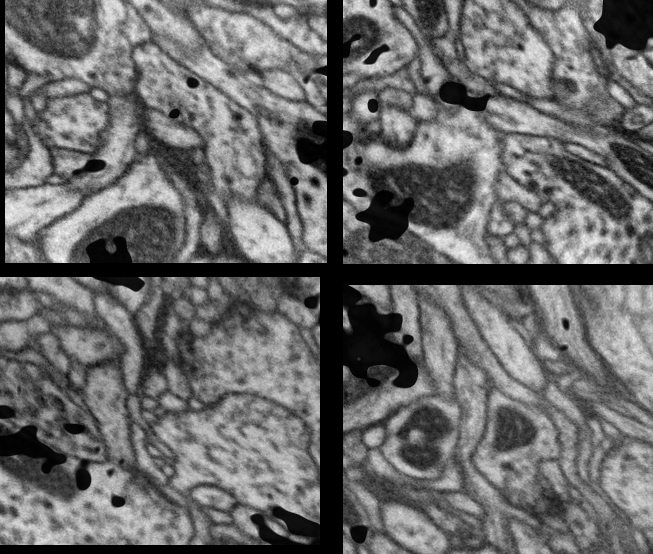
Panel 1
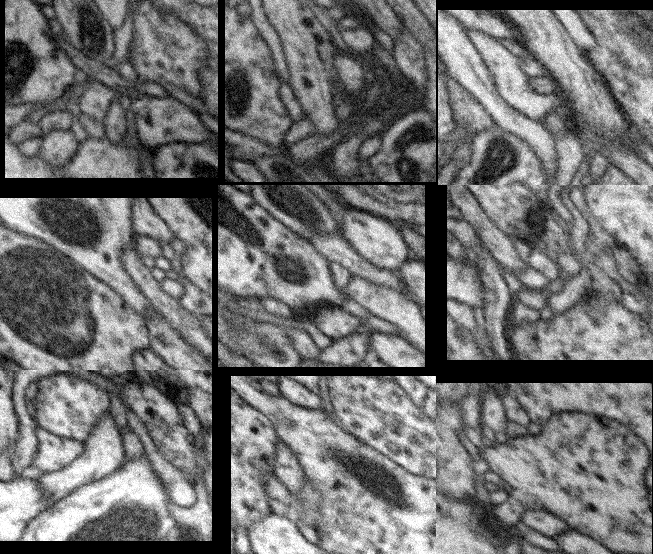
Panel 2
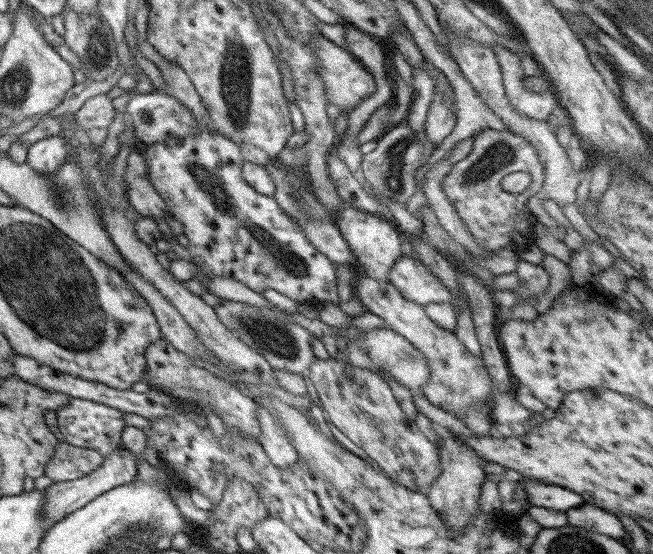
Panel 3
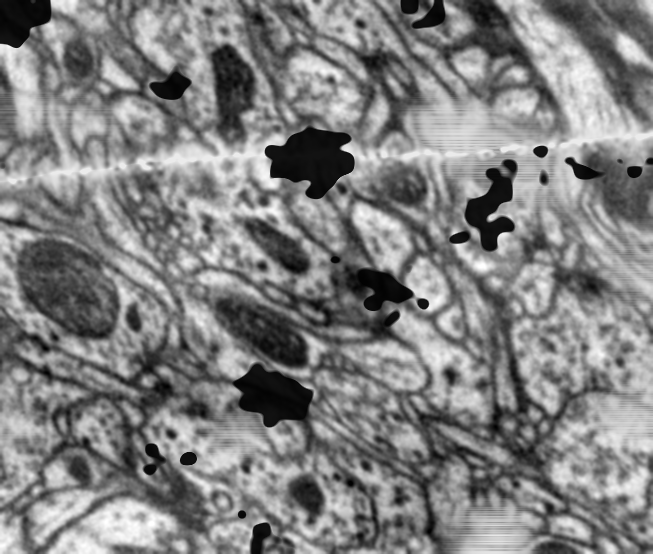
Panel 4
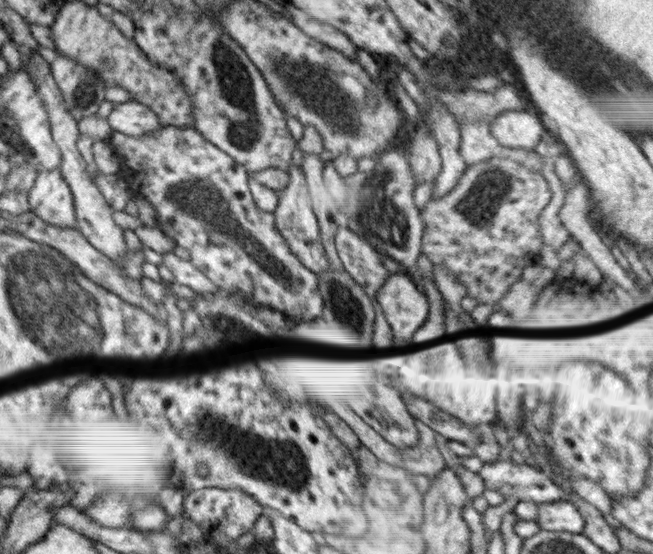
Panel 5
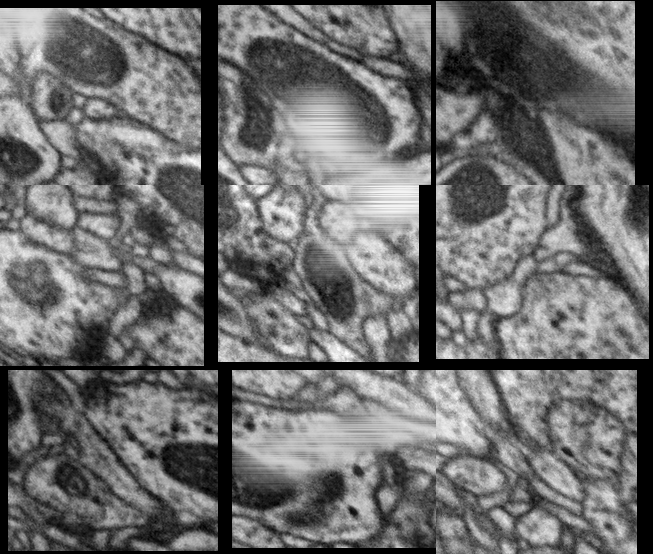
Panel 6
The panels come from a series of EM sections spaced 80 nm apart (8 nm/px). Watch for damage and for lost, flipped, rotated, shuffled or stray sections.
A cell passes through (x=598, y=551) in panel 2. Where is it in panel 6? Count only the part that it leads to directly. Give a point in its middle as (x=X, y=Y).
(x=540, y=528)

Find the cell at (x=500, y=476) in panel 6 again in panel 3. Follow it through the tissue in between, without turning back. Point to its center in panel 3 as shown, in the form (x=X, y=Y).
(x=542, y=494)

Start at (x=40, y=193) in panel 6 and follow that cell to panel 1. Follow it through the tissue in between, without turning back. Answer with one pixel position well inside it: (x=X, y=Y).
(x=397, y=126)

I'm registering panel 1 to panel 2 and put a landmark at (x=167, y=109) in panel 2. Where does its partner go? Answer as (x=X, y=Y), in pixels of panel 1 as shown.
(x=507, y=103)

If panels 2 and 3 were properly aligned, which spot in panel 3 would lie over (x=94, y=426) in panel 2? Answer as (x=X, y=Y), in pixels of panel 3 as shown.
(x=111, y=436)

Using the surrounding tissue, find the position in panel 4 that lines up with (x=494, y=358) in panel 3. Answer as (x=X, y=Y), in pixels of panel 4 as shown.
(x=500, y=364)

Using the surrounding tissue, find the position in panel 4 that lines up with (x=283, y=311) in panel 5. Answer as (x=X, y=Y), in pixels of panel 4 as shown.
(x=280, y=285)

